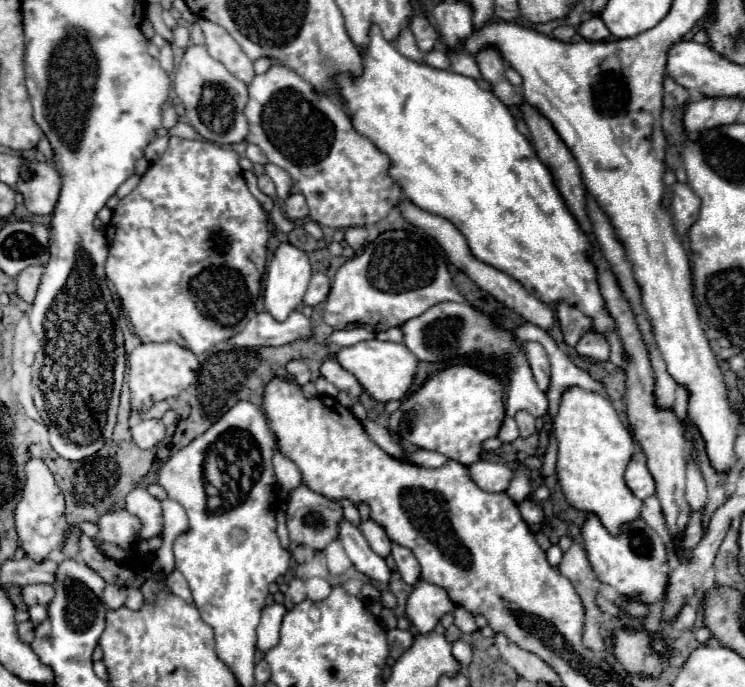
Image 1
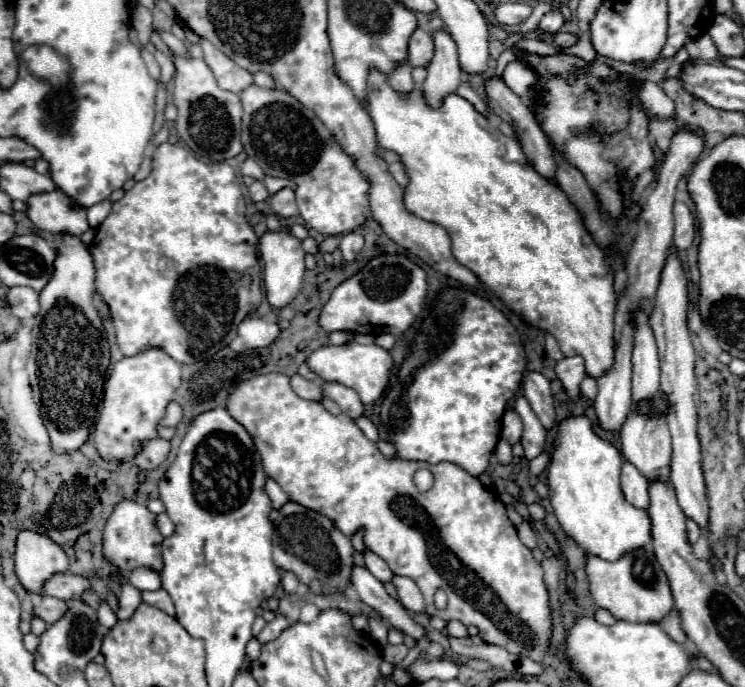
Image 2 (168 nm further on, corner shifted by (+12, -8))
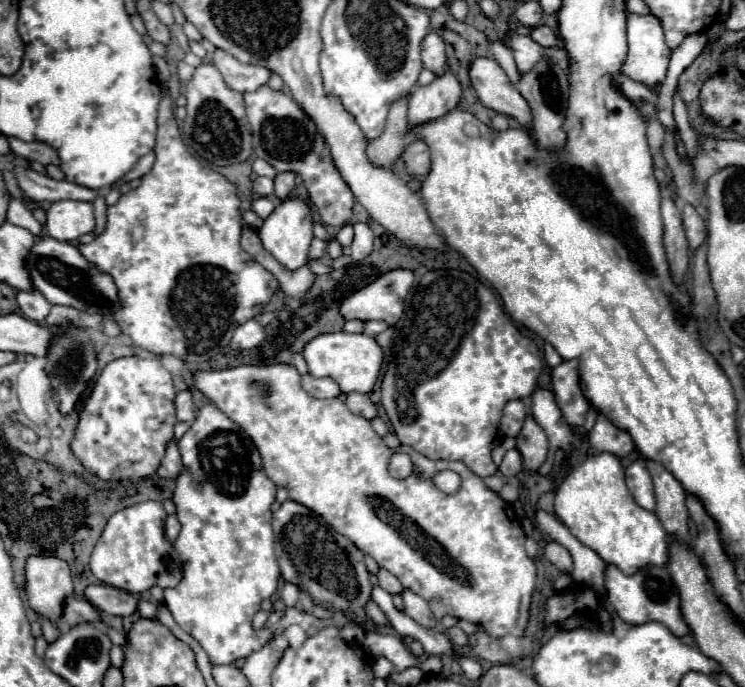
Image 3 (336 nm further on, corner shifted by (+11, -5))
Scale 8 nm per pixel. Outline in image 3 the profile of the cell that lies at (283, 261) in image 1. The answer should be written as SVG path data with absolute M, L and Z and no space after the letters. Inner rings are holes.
M285 199L281 201L275 211L265 219L263 227L259 229L259 239L263 247L289 271L295 271L307 263L307 253L309 245L313 239L313 221L311 221L311 211L309 205L303 203L301 199Z

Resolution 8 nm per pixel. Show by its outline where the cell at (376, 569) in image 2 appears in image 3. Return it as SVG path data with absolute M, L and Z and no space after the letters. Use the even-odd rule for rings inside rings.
M379 569L377 571L377 581L389 593L401 593L401 589L403 589L403 585L399 583L399 579L395 575L391 575L387 569Z

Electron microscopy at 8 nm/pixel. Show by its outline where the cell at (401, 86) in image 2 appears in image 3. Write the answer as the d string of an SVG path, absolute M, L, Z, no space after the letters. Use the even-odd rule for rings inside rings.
M409 95L393 101L383 135L369 143L367 155L373 163L393 167L393 163L399 159L405 147L405 133L407 133L407 101Z

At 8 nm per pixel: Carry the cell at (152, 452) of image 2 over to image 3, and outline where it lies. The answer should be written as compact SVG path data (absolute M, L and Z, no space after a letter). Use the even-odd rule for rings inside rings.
M171 441L167 445L167 451L165 451L165 457L157 469L157 475L159 477L177 477L181 473L181 457L179 457L179 451L177 451L177 443Z

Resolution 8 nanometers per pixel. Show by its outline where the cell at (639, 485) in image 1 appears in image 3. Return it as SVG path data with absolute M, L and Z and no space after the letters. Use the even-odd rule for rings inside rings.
M637 459L625 469L625 481L633 499L643 507L653 511L653 481L645 469L645 461Z

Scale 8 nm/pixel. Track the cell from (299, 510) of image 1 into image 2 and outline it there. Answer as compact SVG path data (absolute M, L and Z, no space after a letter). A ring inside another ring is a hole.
M286 502L278 510L278 518L274 522L274 564L282 570L296 574L302 584L310 584L312 580L322 580L324 594L346 592L350 586L352 566L354 566L354 548L348 536L344 536L326 516L312 512L296 502Z

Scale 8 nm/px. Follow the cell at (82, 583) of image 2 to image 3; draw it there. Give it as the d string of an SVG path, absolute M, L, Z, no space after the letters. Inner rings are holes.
M89 585L83 593L87 597L87 601L109 613L109 615L119 615L119 617L127 617L131 613L137 611L137 599L139 595L135 593L129 593L129 591L123 591L123 589L117 589L117 587L111 587L111 585Z

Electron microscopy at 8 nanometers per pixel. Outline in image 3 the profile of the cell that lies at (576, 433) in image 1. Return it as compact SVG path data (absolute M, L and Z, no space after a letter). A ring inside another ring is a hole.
M587 453L585 459L571 469L561 485L555 491L555 513L557 517L569 527L569 531L589 549L593 549L605 563L617 565L623 573L635 573L643 565L663 565L667 563L667 537L663 525L657 521L657 515L653 511L641 509L627 485L625 485L625 473L619 457L613 457L613 453Z

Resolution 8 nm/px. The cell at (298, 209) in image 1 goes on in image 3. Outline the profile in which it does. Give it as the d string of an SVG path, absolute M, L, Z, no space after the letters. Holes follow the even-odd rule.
M279 173L277 177L275 177L275 197L277 199L281 199L281 201L285 201L285 199L289 199L289 195L291 195L291 191L293 191L293 187L295 187L295 173Z

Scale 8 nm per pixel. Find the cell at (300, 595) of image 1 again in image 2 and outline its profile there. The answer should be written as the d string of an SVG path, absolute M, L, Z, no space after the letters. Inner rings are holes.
M276 614L276 618L274 618L270 624L266 624L266 628L258 634L258 642L260 642L260 644L266 644L266 642L270 642L270 640L276 640L286 628L288 628L288 620L286 620L284 616Z

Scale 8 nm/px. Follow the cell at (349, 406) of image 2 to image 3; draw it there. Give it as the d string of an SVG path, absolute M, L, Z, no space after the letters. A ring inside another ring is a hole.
M347 393L347 399L345 399L345 405L349 407L351 413L355 415L361 415L365 419L373 419L377 415L377 409L375 405L371 403L371 399L363 393Z

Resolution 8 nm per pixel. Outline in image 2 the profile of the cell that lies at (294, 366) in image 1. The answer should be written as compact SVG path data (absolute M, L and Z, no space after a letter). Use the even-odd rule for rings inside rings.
M294 374L292 376L292 390L300 398L304 398L304 400L316 400L316 402L320 402L324 398L322 384L318 380L306 380L300 374Z

